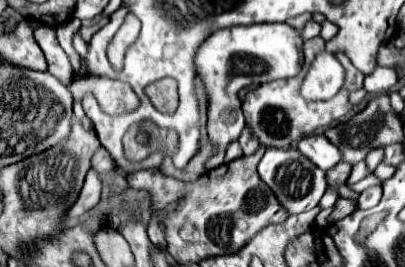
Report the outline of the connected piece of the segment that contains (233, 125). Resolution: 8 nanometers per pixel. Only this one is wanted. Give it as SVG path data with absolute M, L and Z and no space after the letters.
M252 24L222 28L204 40L196 54L196 70L210 98L208 136L218 146L218 152L206 162L206 170L212 170L224 162L226 146L232 140L238 140L246 124L238 100L238 90L250 84L264 84L296 76L302 66L302 48L304 38L300 30L288 24Z

